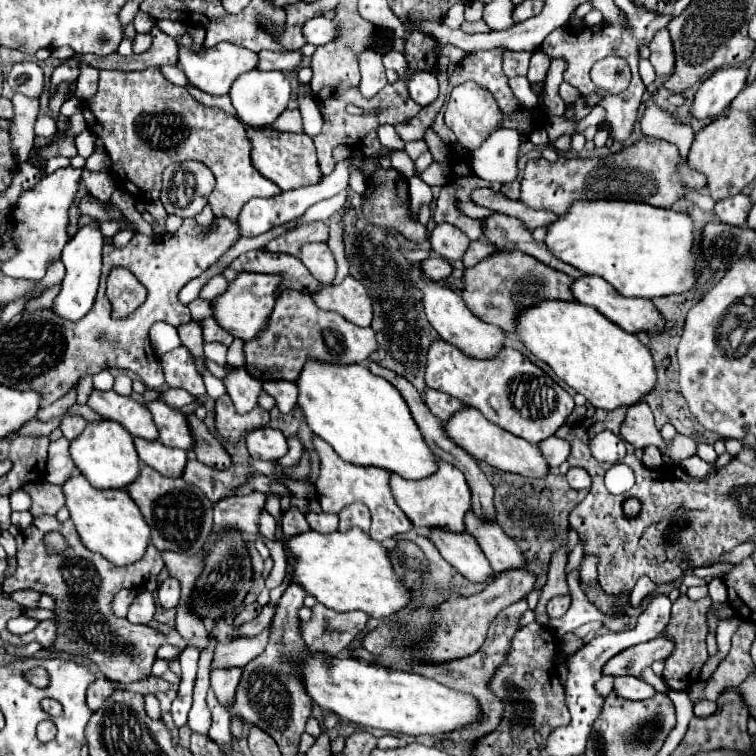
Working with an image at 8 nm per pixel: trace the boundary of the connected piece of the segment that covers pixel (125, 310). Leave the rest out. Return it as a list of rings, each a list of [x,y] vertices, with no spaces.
[[[112,269],[108,281],[106,295],[112,301],[114,317],[124,317],[132,313],[136,307],[140,307],[146,299],[146,289],[136,283],[132,275],[128,275],[126,269]]]

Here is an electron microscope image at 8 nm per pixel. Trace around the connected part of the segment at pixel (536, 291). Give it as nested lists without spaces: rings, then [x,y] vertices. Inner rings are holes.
[[[496,251],[490,257],[486,257],[486,261],[480,261],[474,267],[464,269],[464,283],[466,289],[462,291],[462,299],[464,303],[470,307],[470,311],[486,321],[492,323],[504,331],[514,331],[516,329],[516,319],[518,313],[522,313],[522,309],[530,307],[530,305],[538,305],[538,301],[574,301],[572,293],[570,293],[570,285],[574,283],[572,277],[568,277],[566,273],[554,271],[548,265],[540,263],[538,259],[530,257],[530,255],[522,255],[518,251]]]

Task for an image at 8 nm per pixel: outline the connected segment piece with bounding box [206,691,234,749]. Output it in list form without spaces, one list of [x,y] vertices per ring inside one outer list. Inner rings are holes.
[[[208,691],[208,707],[212,711],[212,727],[210,727],[210,739],[218,745],[226,745],[226,747],[234,747],[234,739],[230,735],[230,713],[226,713],[226,709],[218,703],[216,695],[212,691]]]

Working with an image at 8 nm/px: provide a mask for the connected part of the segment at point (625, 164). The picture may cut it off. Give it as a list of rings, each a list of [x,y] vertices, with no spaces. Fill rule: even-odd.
[[[642,137],[638,143],[624,147],[622,151],[602,159],[564,159],[556,163],[542,159],[528,161],[522,177],[520,201],[532,209],[548,209],[556,215],[566,213],[574,201],[608,199],[608,201],[638,201],[654,207],[672,207],[686,195],[686,187],[702,191],[706,187],[706,175],[682,163],[680,167],[678,147],[652,137]]]

